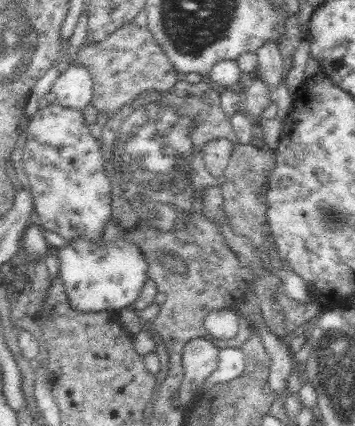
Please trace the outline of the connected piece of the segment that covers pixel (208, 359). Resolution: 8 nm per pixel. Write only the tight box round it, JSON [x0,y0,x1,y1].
[179,337,220,409]

